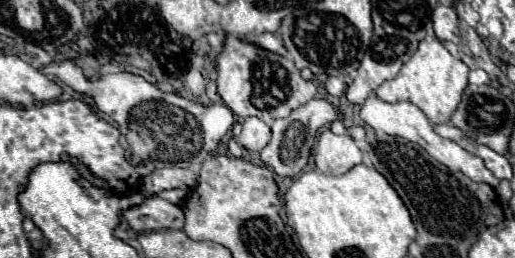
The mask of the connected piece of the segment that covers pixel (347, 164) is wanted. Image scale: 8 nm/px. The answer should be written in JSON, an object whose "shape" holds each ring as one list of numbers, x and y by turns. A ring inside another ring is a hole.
{"shape":[[326,128,318,136,318,144,314,148,314,162,320,172,340,176,362,162,362,152,348,134,336,136,330,128]]}

